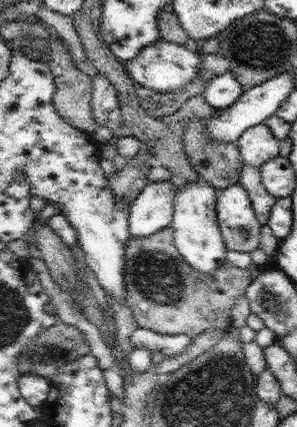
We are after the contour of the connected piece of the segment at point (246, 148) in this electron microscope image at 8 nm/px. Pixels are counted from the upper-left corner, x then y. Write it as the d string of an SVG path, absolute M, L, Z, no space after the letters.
M265 122L248 128L237 140L243 163L260 168L279 155L279 141Z

